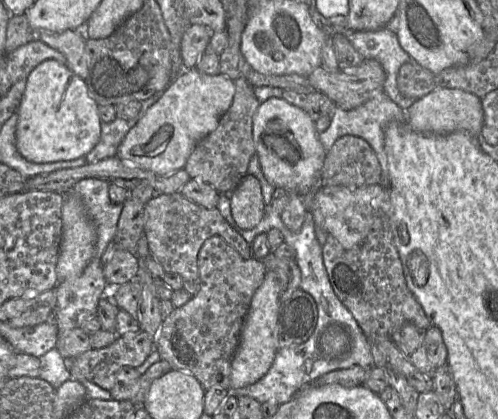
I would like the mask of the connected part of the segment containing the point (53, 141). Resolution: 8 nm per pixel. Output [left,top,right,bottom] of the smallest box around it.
[16,59,101,163]

